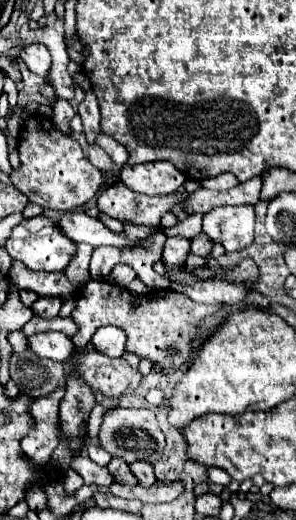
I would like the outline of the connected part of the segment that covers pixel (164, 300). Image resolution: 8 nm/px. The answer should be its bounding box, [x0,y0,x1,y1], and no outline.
[71,280,221,376]

